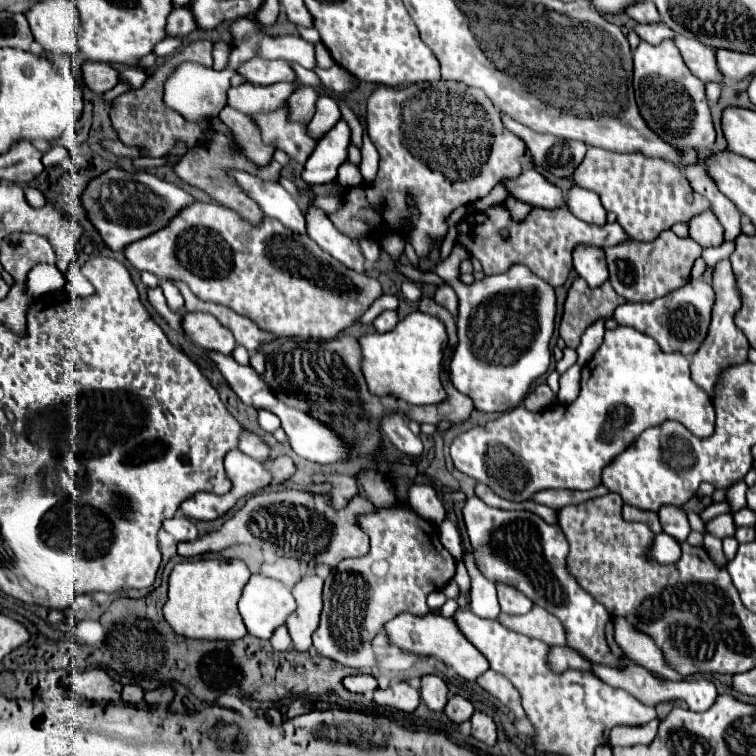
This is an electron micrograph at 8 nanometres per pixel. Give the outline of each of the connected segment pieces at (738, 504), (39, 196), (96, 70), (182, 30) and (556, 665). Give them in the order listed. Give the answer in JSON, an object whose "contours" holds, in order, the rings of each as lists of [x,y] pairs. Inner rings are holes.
{"contours":[[[[736,482],[734,486],[730,486],[726,498],[728,498],[730,506],[732,506],[732,512],[744,508],[744,504],[746,504],[746,490],[748,490],[748,486],[744,482]]],[[[24,186],[24,194],[26,194],[26,200],[28,200],[30,206],[44,206],[46,204],[46,198],[44,198],[44,194],[38,188]]],[[[84,62],[84,84],[94,90],[94,94],[104,94],[118,84],[118,70],[104,62]]],[[[188,6],[172,10],[166,30],[170,36],[188,36],[192,30],[196,30],[196,22],[192,22],[192,10],[188,10]]],[[[548,646],[548,662],[550,662],[550,668],[558,674],[568,668],[590,670],[590,662],[584,660],[576,650],[568,646]]]]}

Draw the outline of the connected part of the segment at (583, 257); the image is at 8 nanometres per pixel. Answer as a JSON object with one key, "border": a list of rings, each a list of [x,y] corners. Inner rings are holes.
{"border":[[[576,246],[576,250],[572,252],[572,258],[574,258],[574,270],[588,282],[590,288],[596,288],[608,280],[606,256],[602,248]]]}

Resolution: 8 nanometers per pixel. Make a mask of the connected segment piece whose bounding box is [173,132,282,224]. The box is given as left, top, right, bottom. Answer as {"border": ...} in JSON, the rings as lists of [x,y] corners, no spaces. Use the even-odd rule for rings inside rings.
{"border":[[[216,132],[212,139],[207,142],[212,144],[203,144],[190,149],[190,152],[174,166],[173,170],[175,175],[180,177],[183,182],[195,187],[202,187],[202,190],[209,196],[212,196],[214,200],[218,200],[220,204],[224,204],[224,206],[236,210],[244,220],[248,220],[248,222],[252,222],[252,224],[258,224],[258,222],[262,220],[262,212],[260,212],[258,204],[256,204],[252,198],[248,198],[242,190],[236,188],[236,183],[232,178],[227,176],[225,169],[234,167],[257,175],[262,178],[262,180],[278,180],[278,174],[280,174],[280,168],[282,168],[282,166],[280,166],[276,160],[268,162],[268,166],[256,166],[256,164],[252,164],[252,162],[237,151],[231,152],[233,147],[231,142],[233,141],[230,137],[223,133]]]}

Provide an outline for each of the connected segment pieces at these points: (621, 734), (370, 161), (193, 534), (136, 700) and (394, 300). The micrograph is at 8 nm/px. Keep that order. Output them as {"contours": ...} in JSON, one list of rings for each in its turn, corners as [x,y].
{"contours":[[[[652,720],[642,726],[616,726],[610,734],[610,746],[632,746],[632,744],[650,744],[658,730],[658,720]]],[[[364,132],[364,144],[362,144],[362,162],[360,162],[360,172],[364,176],[364,184],[370,186],[376,180],[378,172],[378,152],[374,144],[368,138],[368,132]]],[[[176,516],[176,518],[170,518],[170,520],[164,520],[164,528],[174,536],[176,542],[186,542],[186,540],[198,538],[196,524],[186,516]]],[[[136,684],[124,686],[124,690],[122,690],[122,700],[124,702],[128,702],[128,704],[140,704],[142,698],[144,698],[144,690],[140,686],[136,686]]],[[[384,294],[384,296],[380,296],[372,306],[370,306],[370,310],[368,312],[364,312],[362,316],[360,316],[360,324],[370,324],[380,312],[384,312],[384,310],[396,310],[398,308],[398,296],[394,296],[394,294]]]]}

